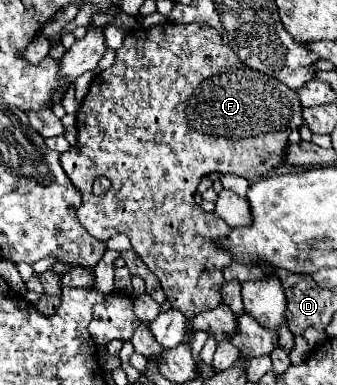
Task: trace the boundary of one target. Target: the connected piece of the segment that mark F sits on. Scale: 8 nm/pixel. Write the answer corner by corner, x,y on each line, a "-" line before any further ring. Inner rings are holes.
164,23
164,25
158,25
158,27
150,27
150,29
140,27
140,29
131,30
124,38
122,47
116,51
115,62
110,69
98,73
92,79
90,89
88,89
86,97
82,99
80,109
76,113
78,145
72,147
72,151
66,151
64,155
60,155
60,161
62,161
62,167
64,167
66,175
70,177
72,185
82,195
82,205
78,207
76,217
80,219
80,225
98,241
108,241
116,233
126,233
128,235
128,239
132,243
132,249
140,255
140,259
146,263
146,267
158,277
164,293
168,295
168,301
170,301
172,309
178,309
186,317
188,333
182,339
182,343
190,345
190,341
192,341
192,319
198,313
208,311
208,309
216,309
222,303
222,295
220,295
220,289
222,289
222,283
224,283
222,269
232,263
232,259
228,259
228,255
224,255
224,251
220,251
216,247
216,243
214,243
216,239
222,239
224,235
228,235
230,227
216,213
202,211
202,207
196,205
196,201
194,201
194,193
196,193
196,187
198,187
200,179
204,175
210,175
210,173
234,173
234,175
240,175
240,177
244,177
248,181
264,177
272,169
284,165
284,149
288,147
288,135
290,135
290,131
300,129
302,123
304,123
304,119
302,119
302,105
300,105
298,93
294,89
286,87
284,83
280,83
278,79
246,67
238,59
238,55
228,45
224,45
224,41
218,35
218,31
214,27
210,27
210,25
200,25
200,23
184,23
184,25
-
98,177
110,179
110,189
104,195
94,195
92,193
92,183

